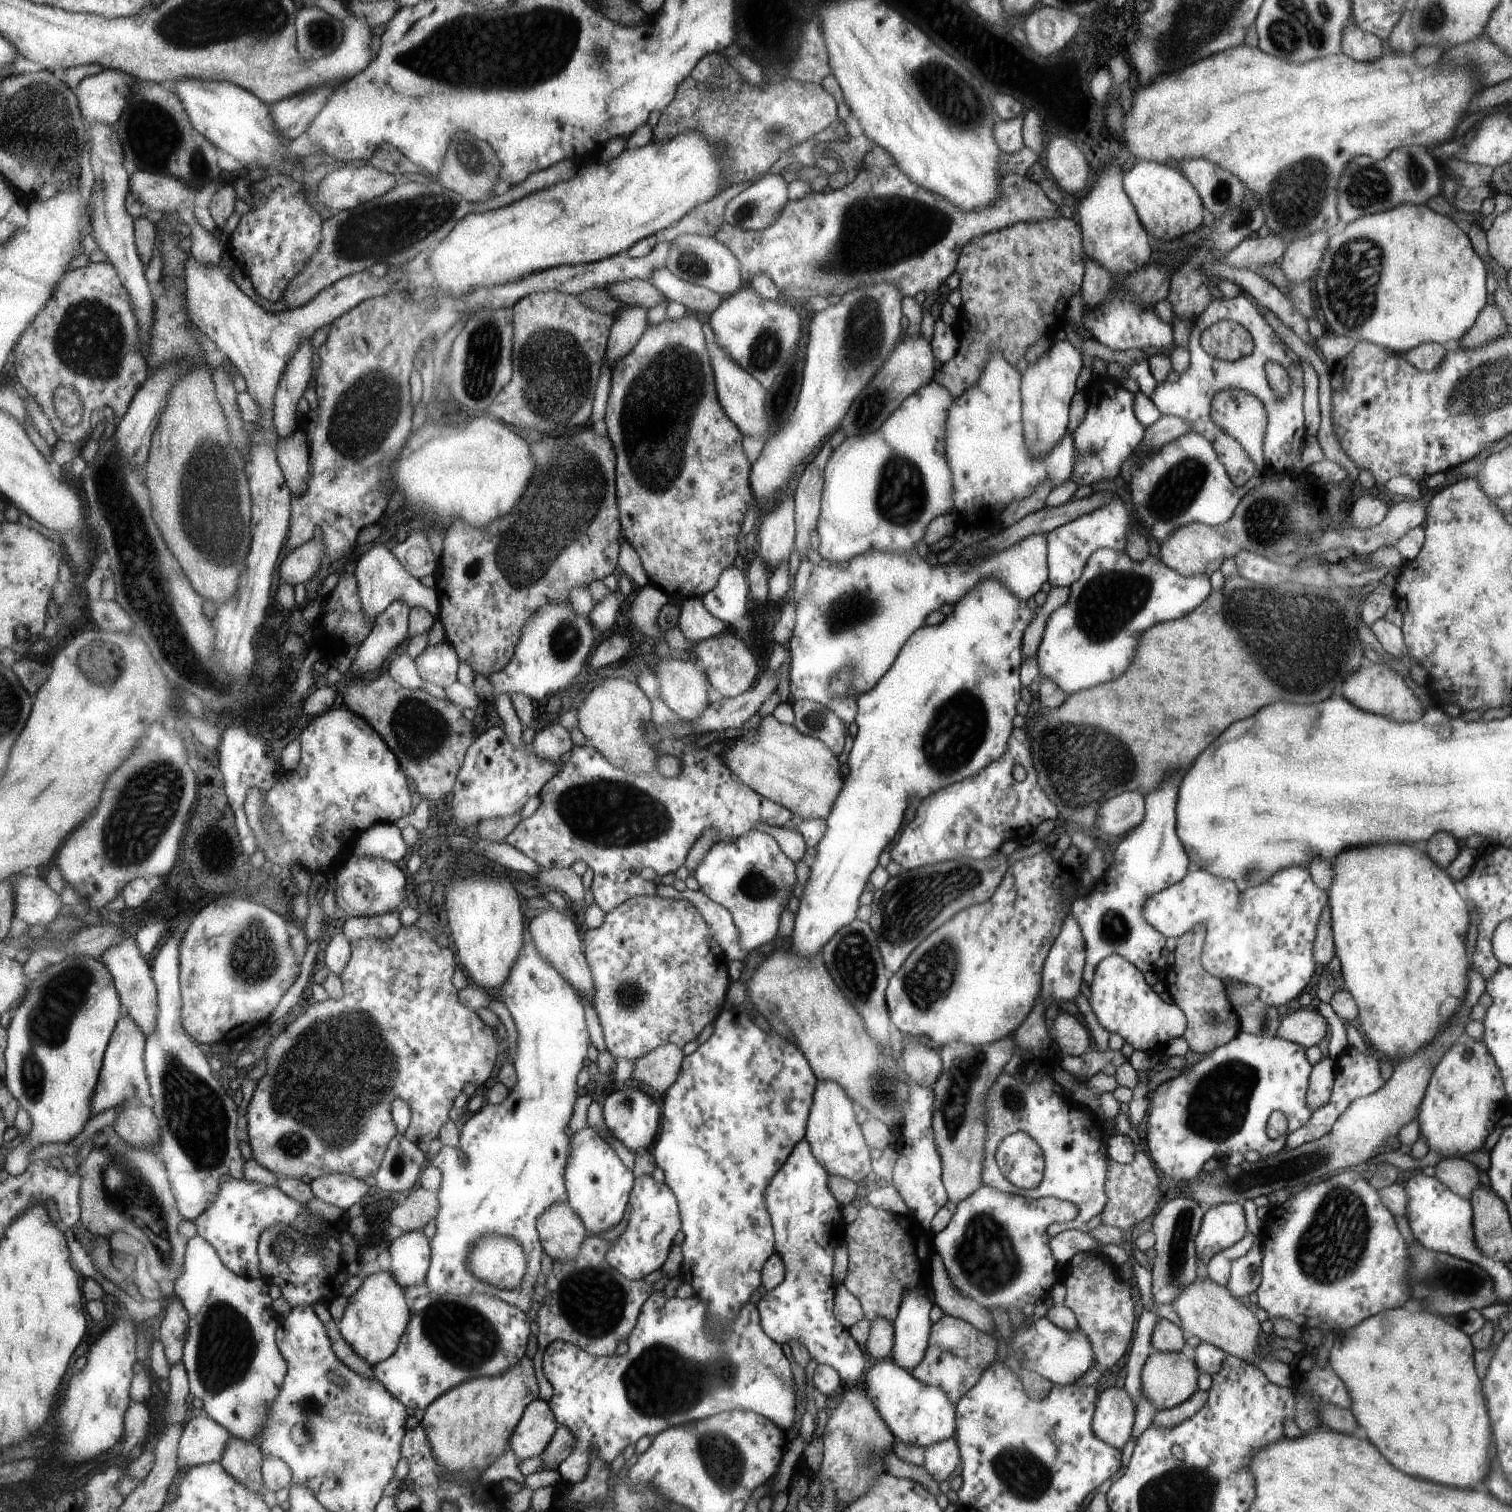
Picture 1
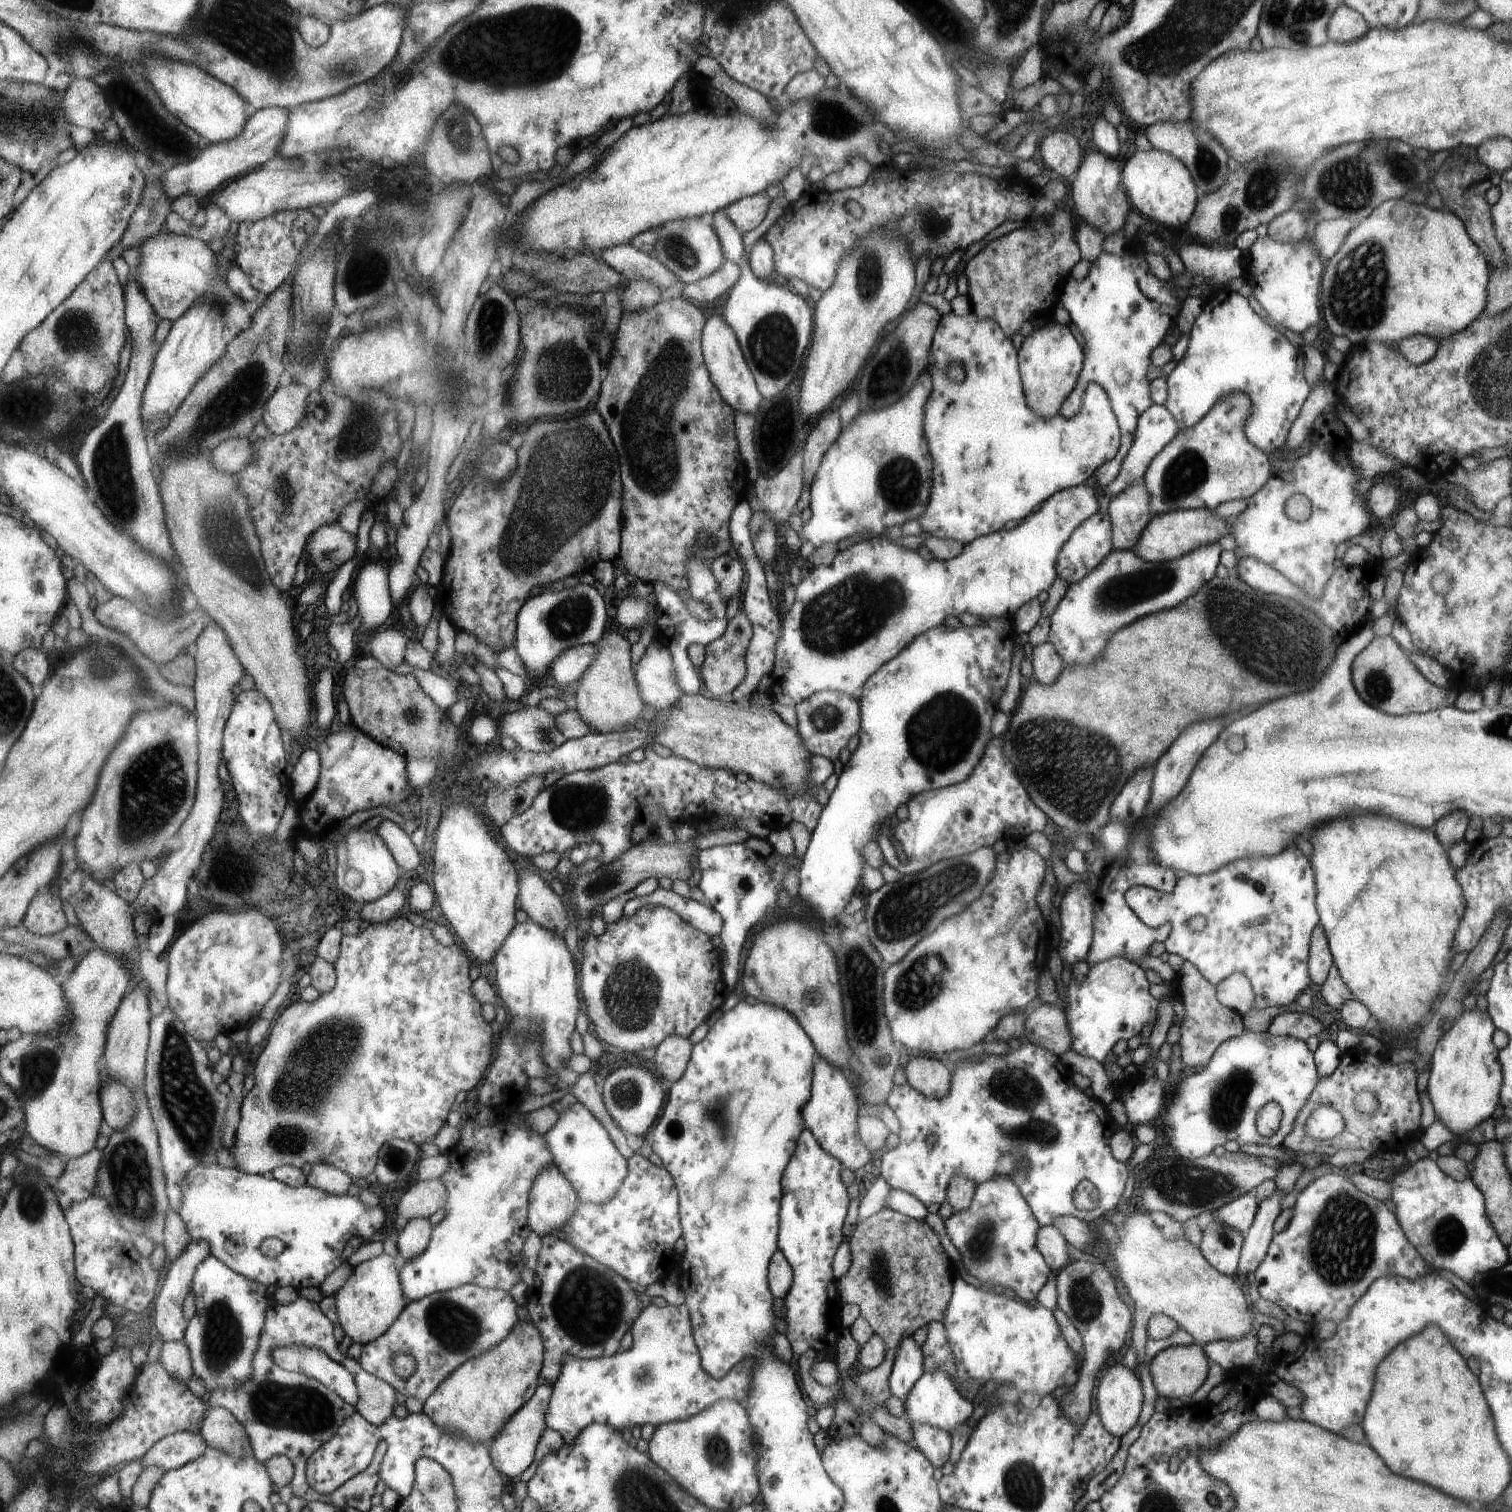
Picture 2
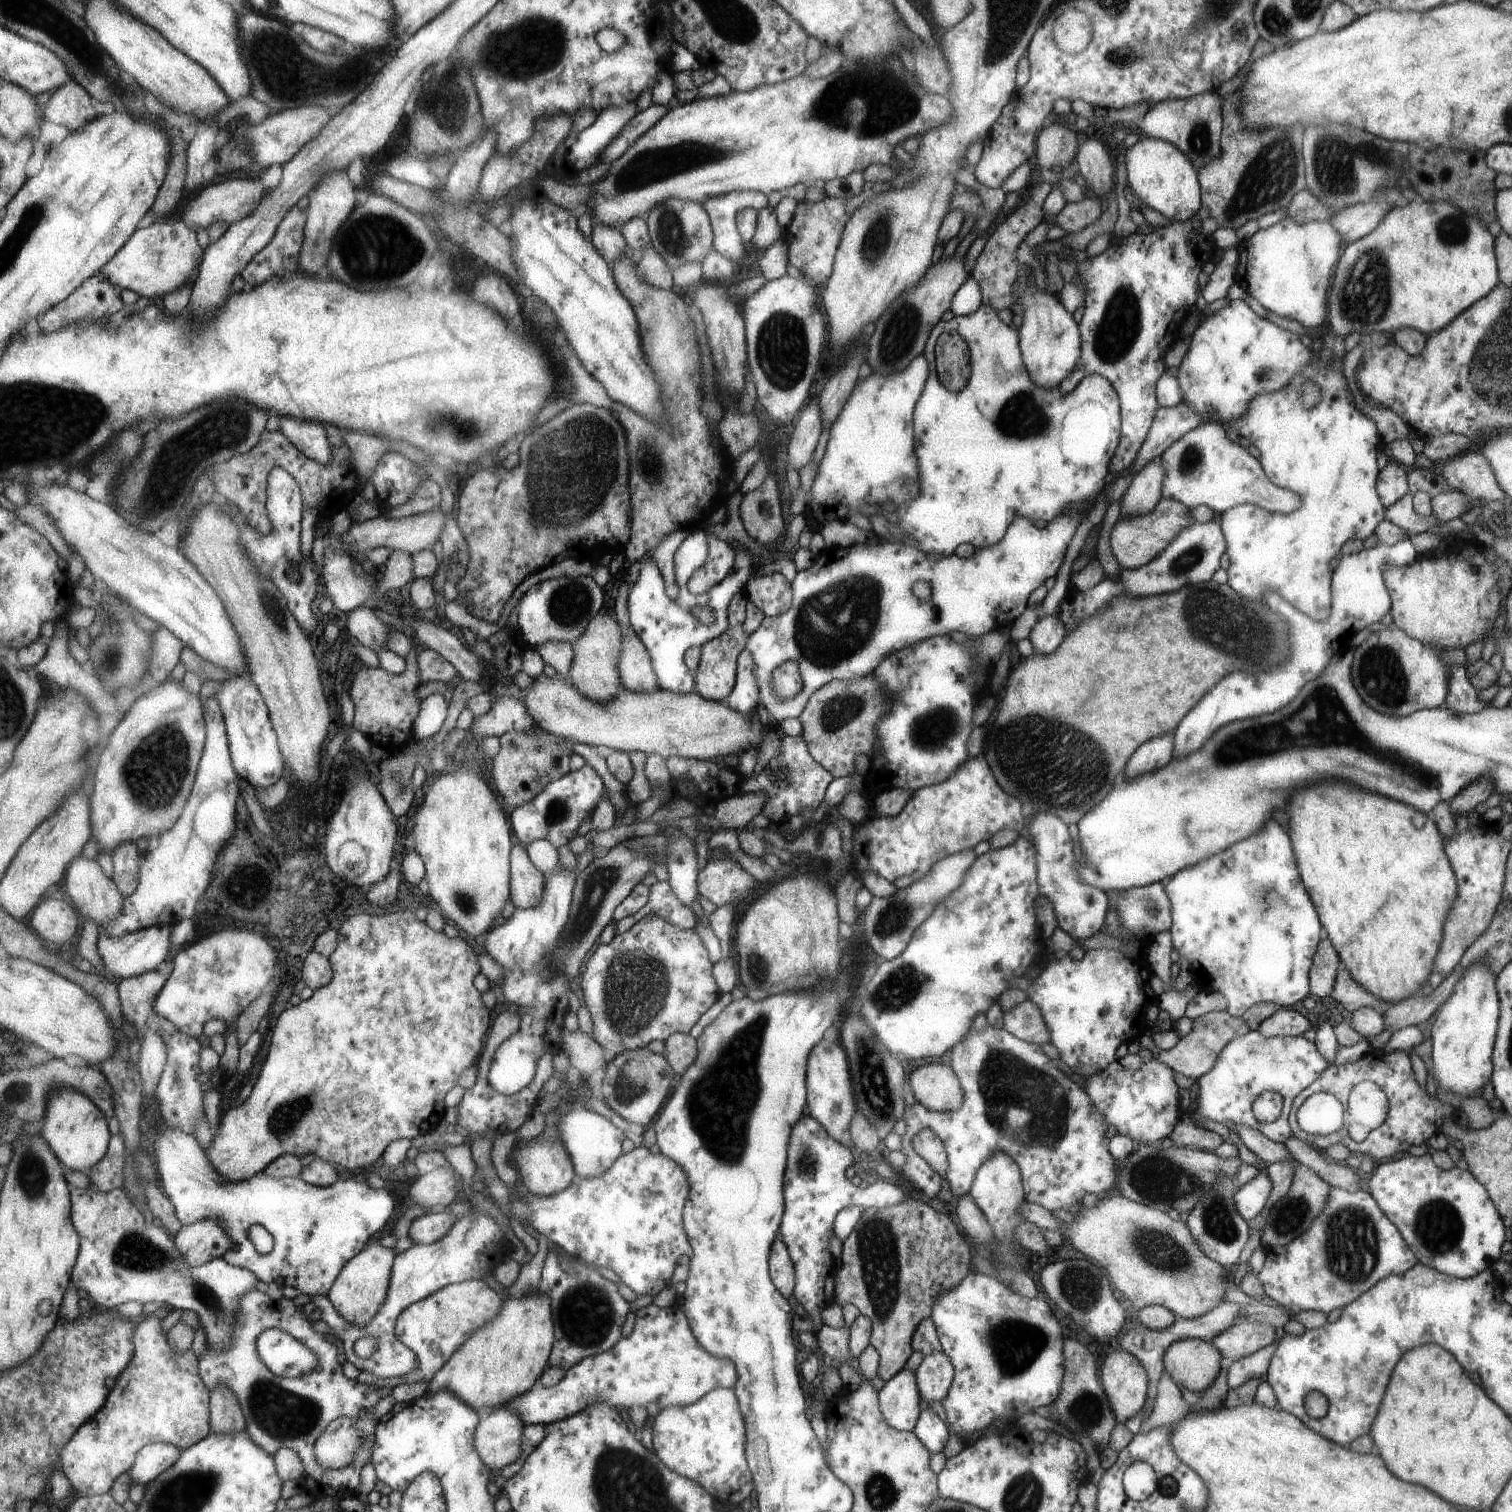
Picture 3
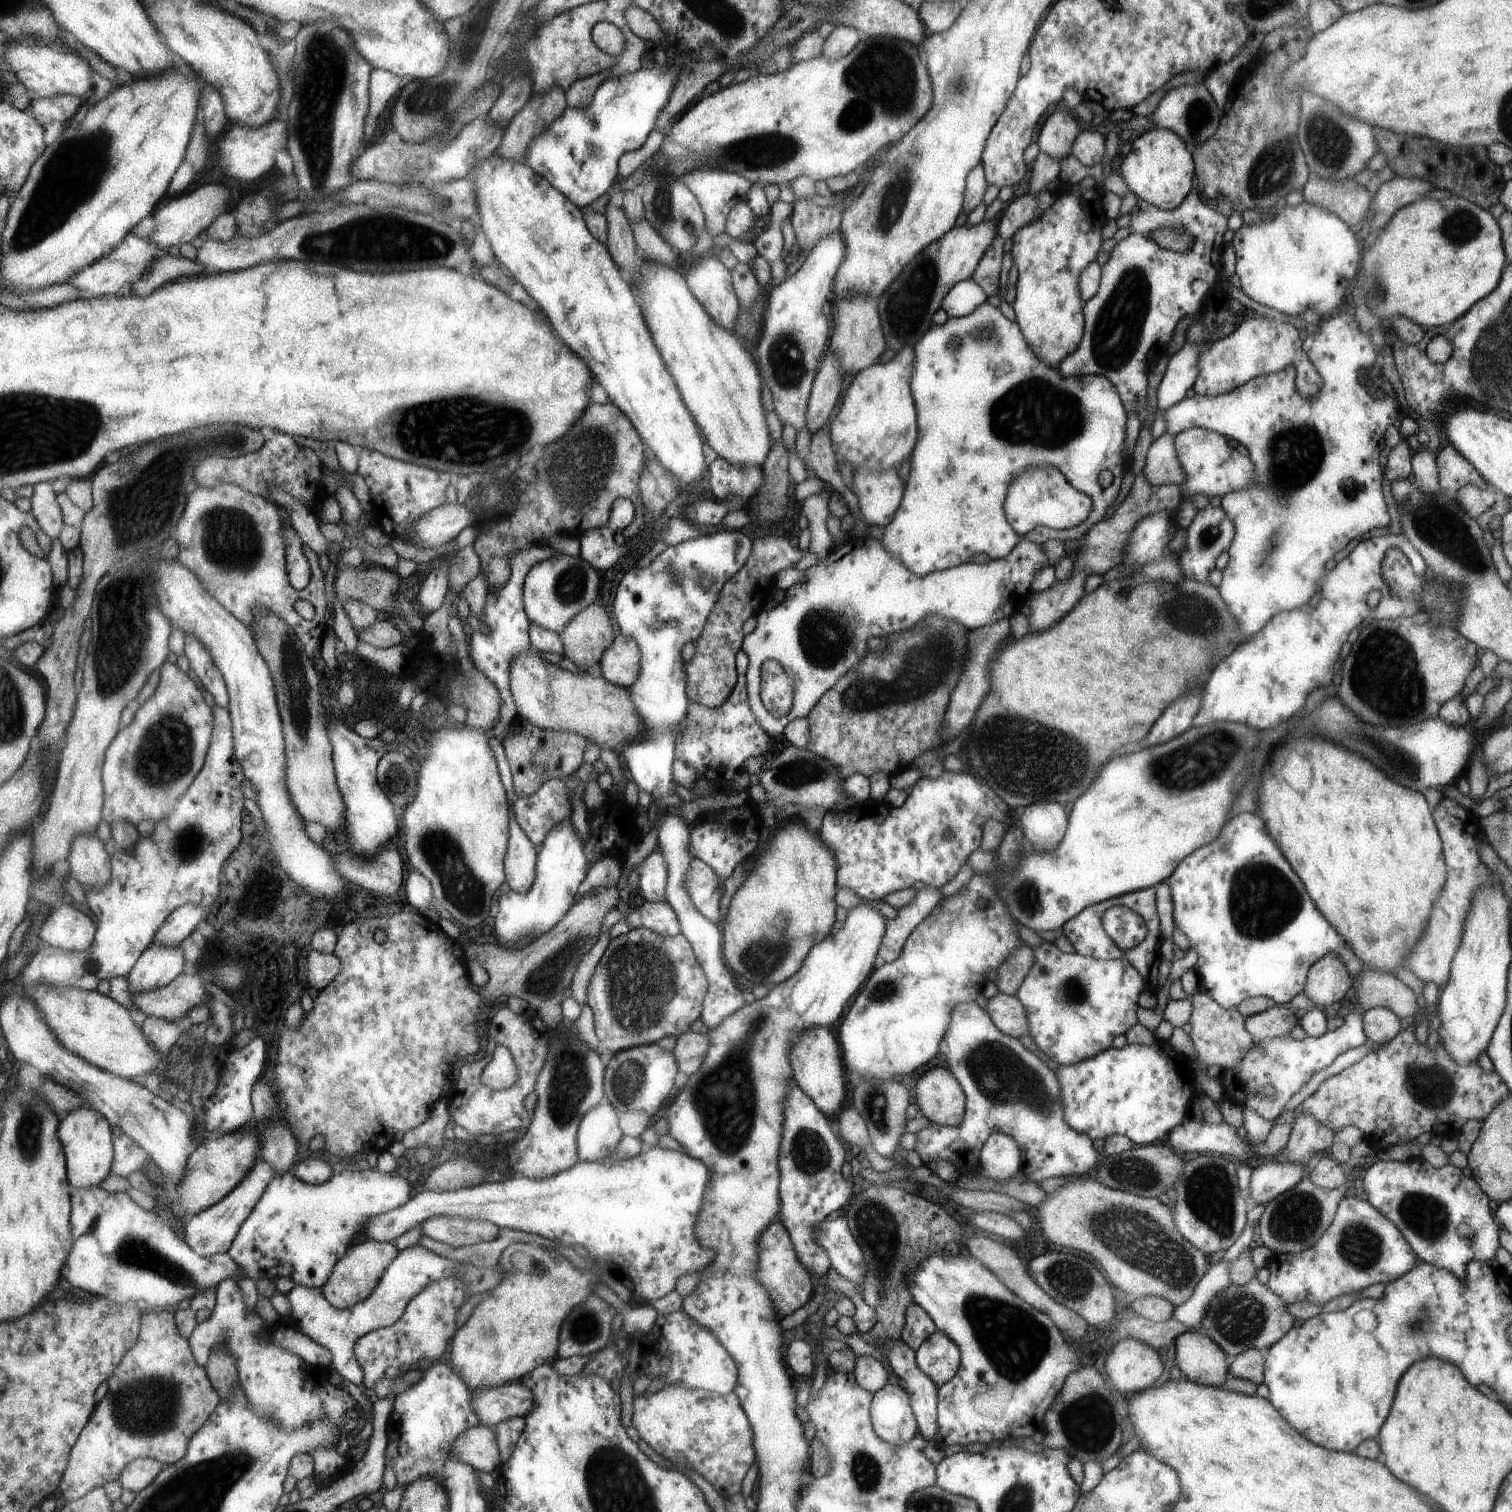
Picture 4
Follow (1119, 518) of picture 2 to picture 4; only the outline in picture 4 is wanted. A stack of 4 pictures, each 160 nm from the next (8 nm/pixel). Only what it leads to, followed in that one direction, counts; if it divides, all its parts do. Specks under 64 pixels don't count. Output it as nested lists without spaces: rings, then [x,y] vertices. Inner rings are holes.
[[[1163,433],[1148,447],[1142,472],[1153,485],[1182,484],[1185,478],[1174,449],[1174,437]]]

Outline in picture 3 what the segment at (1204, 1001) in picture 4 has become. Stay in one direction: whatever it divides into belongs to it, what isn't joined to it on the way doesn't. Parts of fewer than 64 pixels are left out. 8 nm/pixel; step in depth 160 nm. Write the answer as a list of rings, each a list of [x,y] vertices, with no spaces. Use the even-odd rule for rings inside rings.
[[[1207,1011],[1205,1014],[1196,1016],[1192,1019],[1192,1025],[1187,1034],[1179,1038],[1175,1045],[1168,1050],[1159,1049],[1153,1039],[1151,1039],[1151,1030],[1144,1030],[1141,1038],[1138,1038],[1140,1047],[1147,1048],[1152,1054],[1152,1058],[1160,1060],[1168,1067],[1173,1069],[1173,1072],[1179,1072],[1187,1078],[1199,1078],[1208,1072],[1209,1069],[1217,1061],[1219,1052],[1228,1044],[1232,1038],[1241,1037],[1242,1034],[1249,1032],[1250,1028],[1241,1017],[1234,1017],[1225,1011]]]

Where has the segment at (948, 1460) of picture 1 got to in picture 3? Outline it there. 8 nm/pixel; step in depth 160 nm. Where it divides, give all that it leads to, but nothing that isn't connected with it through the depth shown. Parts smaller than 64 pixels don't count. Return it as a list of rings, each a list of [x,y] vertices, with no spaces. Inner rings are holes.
[[[931,1409],[921,1410],[911,1432],[920,1443],[924,1444],[930,1453],[941,1452],[945,1442],[947,1442],[947,1438],[949,1438],[949,1432],[944,1423],[946,1422],[940,1420]]]

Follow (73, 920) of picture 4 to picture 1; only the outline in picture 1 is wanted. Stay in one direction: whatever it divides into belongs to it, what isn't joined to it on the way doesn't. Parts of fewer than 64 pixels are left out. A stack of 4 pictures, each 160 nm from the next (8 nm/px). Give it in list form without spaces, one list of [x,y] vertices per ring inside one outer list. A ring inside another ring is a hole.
[[[34,871],[19,873],[12,878],[17,886],[16,921],[47,929],[61,914],[61,896]]]

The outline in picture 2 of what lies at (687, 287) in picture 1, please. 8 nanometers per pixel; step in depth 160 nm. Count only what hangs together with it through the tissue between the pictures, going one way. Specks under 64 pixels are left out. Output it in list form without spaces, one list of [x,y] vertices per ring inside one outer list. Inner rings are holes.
[[[631,244],[613,246],[613,248],[603,250],[600,256],[611,268],[615,268],[619,274],[630,281],[653,280],[664,291],[679,280],[669,268],[665,268],[665,264],[661,264],[656,258],[640,252]]]

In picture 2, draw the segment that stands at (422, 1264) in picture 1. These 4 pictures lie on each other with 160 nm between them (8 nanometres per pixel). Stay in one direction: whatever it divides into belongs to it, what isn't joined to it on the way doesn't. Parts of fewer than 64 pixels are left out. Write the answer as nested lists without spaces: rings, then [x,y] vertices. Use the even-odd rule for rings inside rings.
[[[420,1217],[409,1220],[403,1230],[397,1233],[397,1257],[400,1263],[424,1254],[432,1242],[433,1230],[435,1226],[431,1224],[429,1218]]]

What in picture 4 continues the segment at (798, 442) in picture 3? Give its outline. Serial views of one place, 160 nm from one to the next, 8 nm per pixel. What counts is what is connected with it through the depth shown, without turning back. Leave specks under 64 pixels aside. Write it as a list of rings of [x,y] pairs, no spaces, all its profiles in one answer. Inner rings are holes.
[[[825,350],[820,369],[817,370],[813,381],[806,412],[807,421],[805,421],[805,427],[810,435],[826,423],[831,408],[837,402],[839,384],[843,375],[840,374],[840,369],[832,358],[832,352]]]

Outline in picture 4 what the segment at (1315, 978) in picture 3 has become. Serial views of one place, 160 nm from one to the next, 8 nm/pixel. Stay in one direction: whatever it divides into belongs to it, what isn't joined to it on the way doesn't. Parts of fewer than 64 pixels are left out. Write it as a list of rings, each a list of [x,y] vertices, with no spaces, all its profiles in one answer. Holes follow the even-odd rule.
[[[1327,953],[1309,969],[1302,992],[1317,1008],[1341,1000],[1350,985],[1343,961],[1335,953]]]

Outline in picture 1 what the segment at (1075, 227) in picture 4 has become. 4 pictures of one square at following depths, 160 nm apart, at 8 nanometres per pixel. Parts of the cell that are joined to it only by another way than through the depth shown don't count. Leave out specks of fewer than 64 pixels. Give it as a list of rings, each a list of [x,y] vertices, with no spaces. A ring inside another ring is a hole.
[[[1068,337],[1063,340],[1051,338],[1048,348],[1034,362],[1027,362],[1020,376],[1020,402],[1023,404],[1022,418],[1029,454],[1036,455],[1037,458],[1047,454],[1067,434],[1067,408],[1069,400],[1076,396],[1075,378],[1079,370],[1081,356]]]

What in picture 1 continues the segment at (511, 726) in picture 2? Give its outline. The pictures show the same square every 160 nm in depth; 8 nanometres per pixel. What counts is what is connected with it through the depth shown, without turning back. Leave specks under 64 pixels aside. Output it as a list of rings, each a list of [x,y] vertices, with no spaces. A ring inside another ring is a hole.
[[[559,722],[551,723],[539,731],[537,730],[531,742],[531,751],[534,754],[545,758],[545,760],[557,762],[557,764],[561,762],[561,758],[565,754],[571,754],[574,748],[571,731],[569,732]]]

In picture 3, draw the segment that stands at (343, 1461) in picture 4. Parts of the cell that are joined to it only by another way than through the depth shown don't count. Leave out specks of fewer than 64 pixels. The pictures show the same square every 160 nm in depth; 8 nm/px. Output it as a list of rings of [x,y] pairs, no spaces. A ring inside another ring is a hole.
[[[253,1289],[238,1301],[240,1307],[234,1313],[234,1338],[230,1341],[230,1348],[221,1352],[207,1343],[202,1352],[200,1373],[205,1384],[211,1391],[216,1386],[227,1385],[236,1392],[246,1414],[249,1436],[263,1450],[275,1455],[278,1450],[287,1447],[301,1455],[305,1465],[305,1491],[315,1500],[323,1496],[339,1499],[358,1497],[361,1470],[367,1462],[372,1462],[376,1445],[378,1421],[373,1419],[373,1410],[382,1398],[380,1388],[368,1385],[369,1378],[345,1376],[342,1363],[337,1358],[338,1347],[331,1335],[317,1332],[312,1322],[305,1318],[302,1306],[297,1306],[292,1299],[282,1297],[273,1300],[269,1294]],[[273,1327],[288,1332],[315,1351],[320,1360],[318,1369],[299,1378],[280,1377],[271,1372],[259,1354],[258,1340],[263,1332]],[[340,1416],[350,1416],[356,1420],[364,1445],[358,1452],[355,1464],[340,1469],[325,1469],[316,1459],[315,1443],[329,1424]]]

